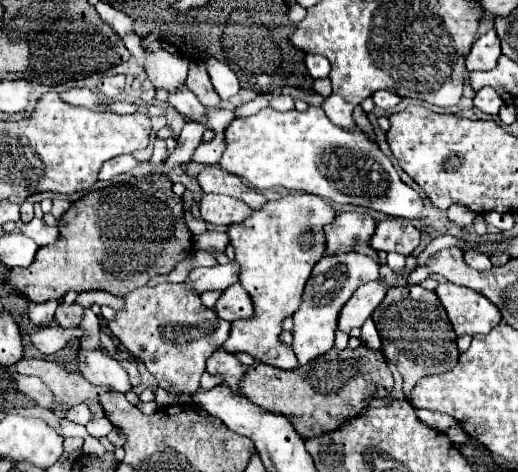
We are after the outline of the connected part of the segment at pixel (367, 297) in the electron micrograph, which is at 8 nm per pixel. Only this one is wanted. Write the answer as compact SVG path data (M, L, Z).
M372 281L364 287L358 287L356 293L344 303L344 307L338 313L338 329L350 333L354 327L362 327L364 321L378 307L378 303L384 299L386 291L388 287L380 281Z

